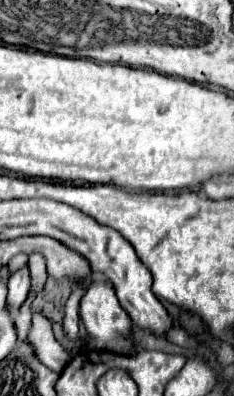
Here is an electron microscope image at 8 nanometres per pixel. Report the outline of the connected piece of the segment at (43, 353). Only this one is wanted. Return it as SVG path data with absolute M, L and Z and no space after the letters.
M40 312L32 314L32 328L28 340L34 346L34 352L40 362L52 368L54 372L62 372L64 366L70 362L70 352L66 352L62 344L54 338L52 322Z

